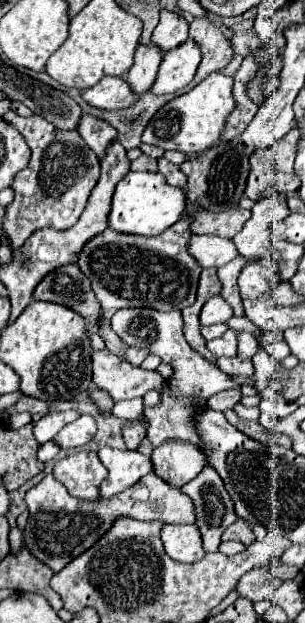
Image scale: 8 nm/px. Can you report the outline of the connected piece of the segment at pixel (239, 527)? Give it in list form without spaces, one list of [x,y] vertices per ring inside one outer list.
[[[237,519],[231,527],[227,527],[227,531],[223,533],[221,539],[223,541],[241,541],[243,545],[251,545],[255,541],[255,535],[243,519]]]

